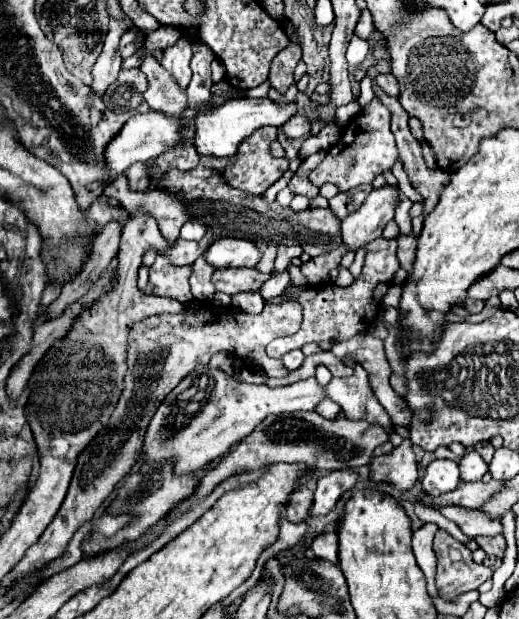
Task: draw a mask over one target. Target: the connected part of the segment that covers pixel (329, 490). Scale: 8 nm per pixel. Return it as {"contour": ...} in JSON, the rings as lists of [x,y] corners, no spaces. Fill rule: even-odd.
{"contour":[[[337,470],[319,478],[309,514],[311,516],[327,514],[335,506],[335,502],[341,498],[341,494],[353,488],[355,482],[357,482],[357,474],[353,470]]]}

